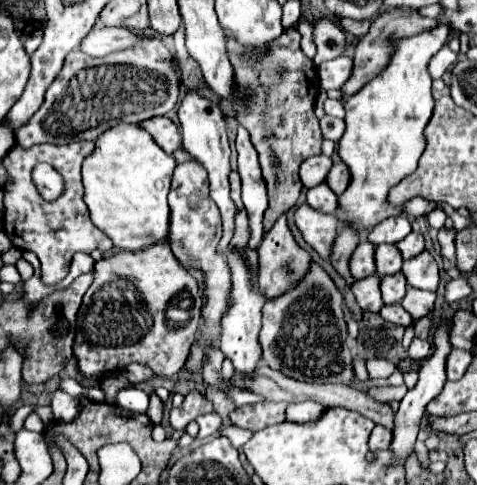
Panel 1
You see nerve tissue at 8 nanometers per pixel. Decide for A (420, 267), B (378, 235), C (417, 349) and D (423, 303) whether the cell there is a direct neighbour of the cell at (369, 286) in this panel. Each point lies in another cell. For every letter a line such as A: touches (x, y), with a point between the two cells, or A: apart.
A: apart
B: apart
C: apart
D: apart

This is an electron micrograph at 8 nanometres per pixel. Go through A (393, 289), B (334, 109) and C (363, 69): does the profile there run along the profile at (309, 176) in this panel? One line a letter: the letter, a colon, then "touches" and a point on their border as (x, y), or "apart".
A: apart
B: apart
C: apart

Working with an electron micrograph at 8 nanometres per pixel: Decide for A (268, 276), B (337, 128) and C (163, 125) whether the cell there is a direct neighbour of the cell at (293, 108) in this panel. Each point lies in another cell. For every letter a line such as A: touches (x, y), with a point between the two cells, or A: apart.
A: touches (274, 222)
B: touches (320, 129)
C: apart

